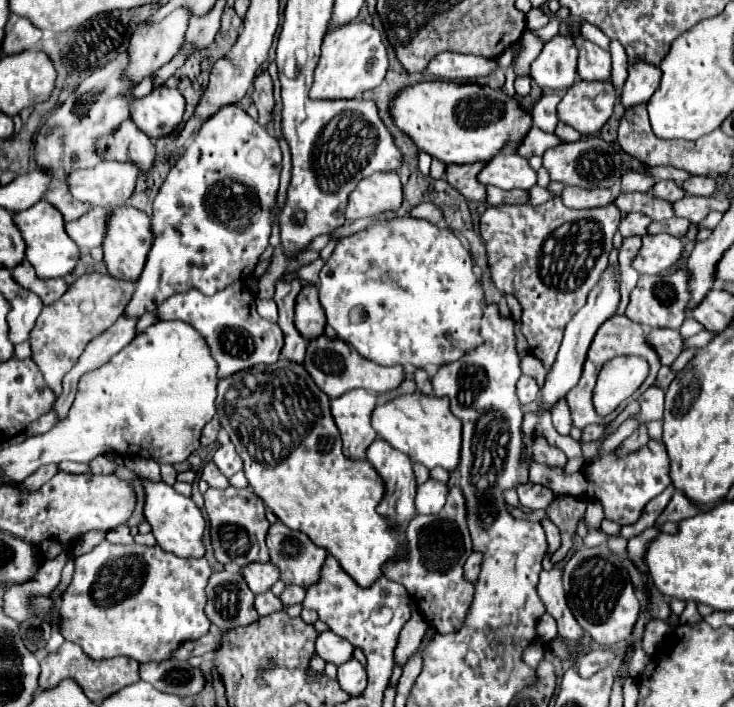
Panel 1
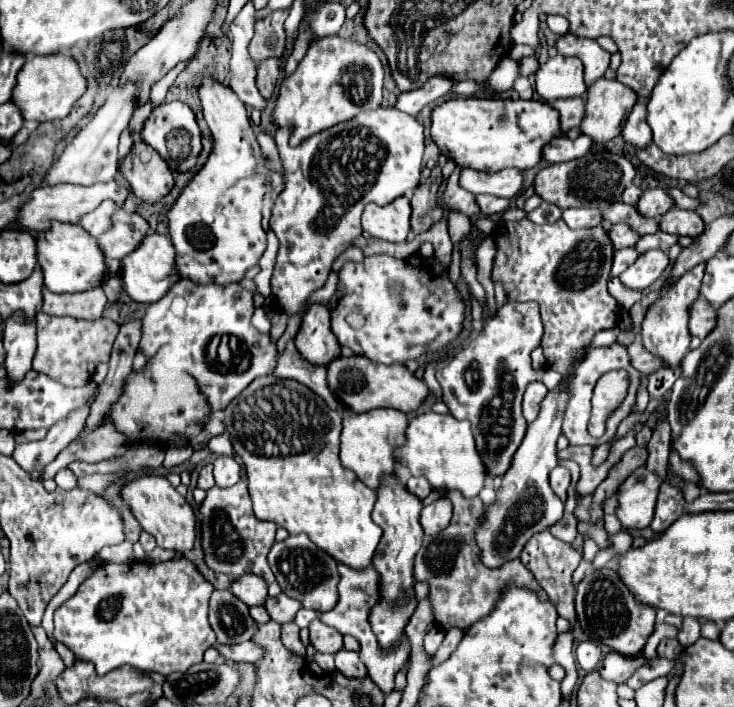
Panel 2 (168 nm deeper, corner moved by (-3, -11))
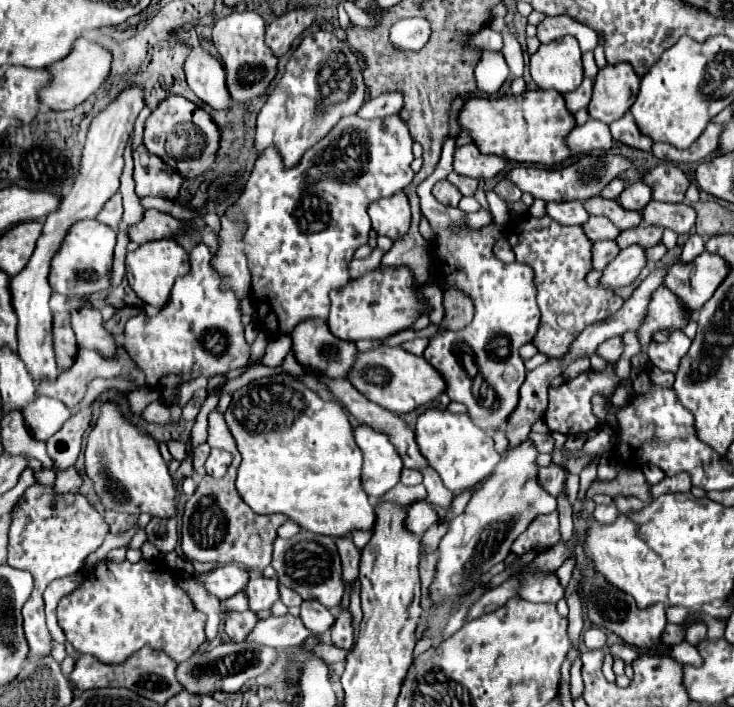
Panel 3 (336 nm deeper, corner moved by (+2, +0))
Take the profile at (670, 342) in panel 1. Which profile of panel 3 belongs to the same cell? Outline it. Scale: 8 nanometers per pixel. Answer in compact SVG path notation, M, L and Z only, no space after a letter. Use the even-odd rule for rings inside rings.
M614 336L614 338L606 340L604 344L600 344L600 348L598 348L598 354L600 354L606 362L616 362L622 352L624 352L622 336Z

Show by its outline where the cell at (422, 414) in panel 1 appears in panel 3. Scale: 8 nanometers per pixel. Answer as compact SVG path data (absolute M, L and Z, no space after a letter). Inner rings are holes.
M428 408L418 416L414 436L420 454L428 460L428 466L440 474L444 486L452 492L464 490L488 478L494 466L500 462L500 456L494 450L494 440L484 430L476 428L468 414L452 414L450 410Z

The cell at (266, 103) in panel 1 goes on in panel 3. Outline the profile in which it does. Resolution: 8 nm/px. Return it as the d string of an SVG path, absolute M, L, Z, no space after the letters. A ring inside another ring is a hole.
M292 10L280 18L276 18L266 28L266 46L272 50L276 58L282 58L292 42L314 22L312 10Z

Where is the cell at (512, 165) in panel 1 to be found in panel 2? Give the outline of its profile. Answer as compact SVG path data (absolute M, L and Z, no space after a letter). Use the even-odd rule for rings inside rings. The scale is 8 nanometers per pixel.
M461 167L459 183L463 189L467 189L473 195L487 193L495 197L515 199L523 187L523 175L517 169L485 173L485 171L473 171L469 167Z

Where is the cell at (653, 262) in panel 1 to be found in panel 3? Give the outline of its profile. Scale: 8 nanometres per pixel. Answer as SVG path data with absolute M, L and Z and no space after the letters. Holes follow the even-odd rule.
M638 244L620 250L620 254L606 266L602 274L602 284L608 288L620 288L632 284L638 274L646 268L646 250Z

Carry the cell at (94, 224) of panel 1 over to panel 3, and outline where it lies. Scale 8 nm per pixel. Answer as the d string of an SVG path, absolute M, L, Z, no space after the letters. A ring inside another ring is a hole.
M144 210L144 218L128 228L128 238L130 242L146 244L158 238L172 238L182 228L184 228L182 222L172 218L170 214L158 210Z

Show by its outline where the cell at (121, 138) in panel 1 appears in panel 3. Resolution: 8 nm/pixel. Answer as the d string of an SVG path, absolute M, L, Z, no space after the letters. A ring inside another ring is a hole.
M144 144L134 150L134 182L138 196L162 196L174 200L184 178L164 160L152 156Z

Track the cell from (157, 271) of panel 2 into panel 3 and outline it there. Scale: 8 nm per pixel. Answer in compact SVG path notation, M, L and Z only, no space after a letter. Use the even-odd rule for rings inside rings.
M172 238L152 240L126 254L126 278L130 288L136 292L138 298L156 308L164 306L176 276L184 276L184 272L188 272L188 252Z

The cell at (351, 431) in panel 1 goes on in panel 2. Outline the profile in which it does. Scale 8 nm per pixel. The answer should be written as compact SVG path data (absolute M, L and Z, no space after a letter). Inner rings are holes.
M373 409L367 413L345 413L343 415L343 431L341 431L341 463L355 471L357 477L371 489L381 487L383 475L395 475L397 461L395 449L405 445L405 427L407 415L397 409Z

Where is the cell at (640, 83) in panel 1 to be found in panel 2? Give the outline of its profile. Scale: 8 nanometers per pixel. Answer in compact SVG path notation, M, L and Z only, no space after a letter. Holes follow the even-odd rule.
M637 103L631 111L631 115L627 117L627 123L621 131L621 137L625 143L629 145L637 145L637 147L645 147L651 143L651 129L645 121L645 103Z

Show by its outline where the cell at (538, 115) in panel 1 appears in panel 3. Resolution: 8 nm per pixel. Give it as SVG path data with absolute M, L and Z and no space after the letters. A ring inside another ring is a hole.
M584 78L584 82L580 84L580 88L564 94L566 108L568 108L570 112L576 112L576 110L580 110L580 108L586 108L588 102L590 102L590 96L592 96L592 80L590 80L590 78Z

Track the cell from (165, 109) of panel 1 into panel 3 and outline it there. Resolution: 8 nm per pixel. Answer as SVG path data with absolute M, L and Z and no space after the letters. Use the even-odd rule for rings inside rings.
M168 96L164 98L156 110L148 116L144 126L144 146L160 156L166 164L176 168L176 172L184 178L200 176L210 164L214 162L214 154L218 150L220 132L210 116L198 108L194 102L182 96Z

